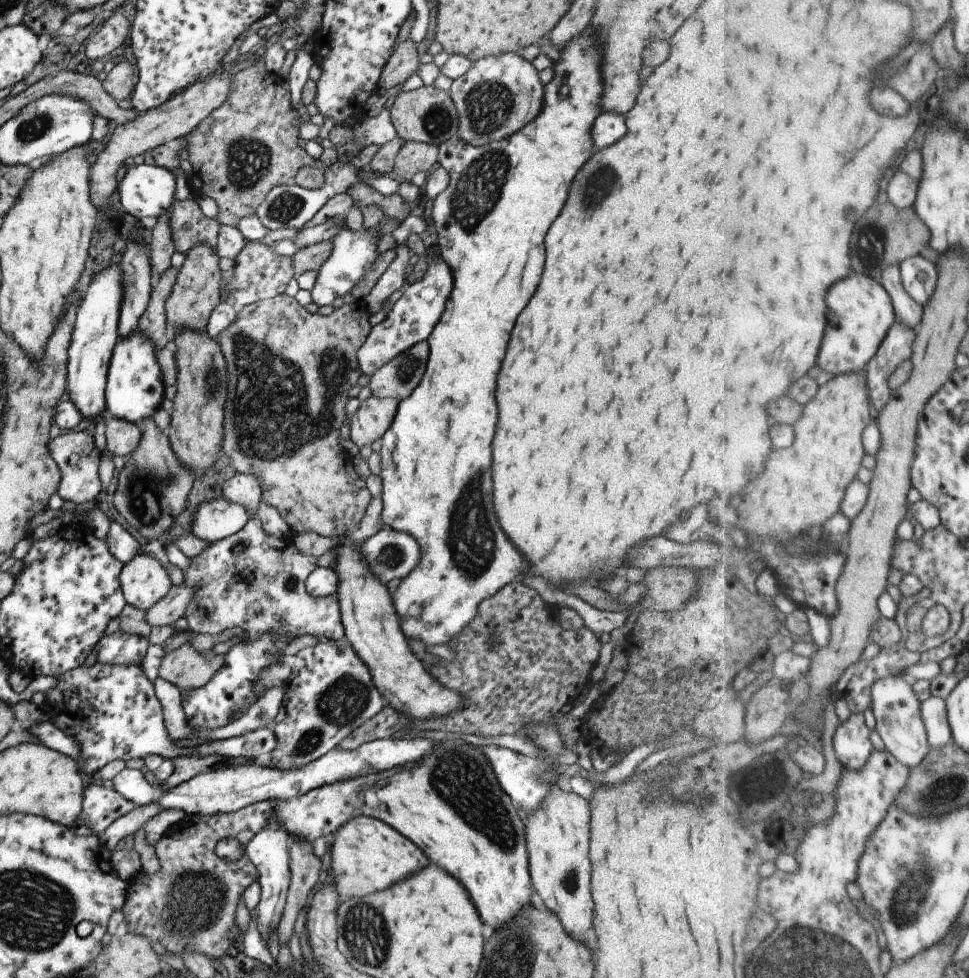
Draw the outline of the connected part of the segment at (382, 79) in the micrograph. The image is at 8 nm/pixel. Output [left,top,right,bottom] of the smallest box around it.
[378,39,420,94]

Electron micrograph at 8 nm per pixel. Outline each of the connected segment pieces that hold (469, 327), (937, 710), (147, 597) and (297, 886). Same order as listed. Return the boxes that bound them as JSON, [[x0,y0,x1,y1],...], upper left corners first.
[[378,25,602,646],[921,696,953,750],[120,554,171,610],[275,839,320,944]]

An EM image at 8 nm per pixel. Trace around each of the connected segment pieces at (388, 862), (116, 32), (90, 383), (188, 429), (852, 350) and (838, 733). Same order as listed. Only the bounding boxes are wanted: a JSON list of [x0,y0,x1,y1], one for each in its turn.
[[328,815,428,899],[84,13,130,60],[66,265,122,427],[166,327,226,474],[818,272,898,376],[833,712,875,769]]

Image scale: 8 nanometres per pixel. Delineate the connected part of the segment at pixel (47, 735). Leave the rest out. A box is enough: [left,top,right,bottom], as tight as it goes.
[25,722,80,768]

